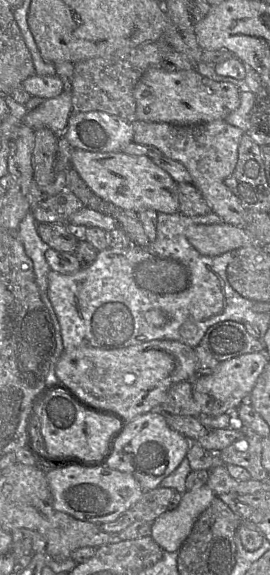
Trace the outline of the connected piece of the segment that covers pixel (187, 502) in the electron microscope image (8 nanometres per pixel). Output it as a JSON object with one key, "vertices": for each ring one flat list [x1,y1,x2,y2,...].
{"vertices":[[206,484,186,491,176,509,166,511,152,522,150,536,164,552,178,552,200,514,215,497]]}

